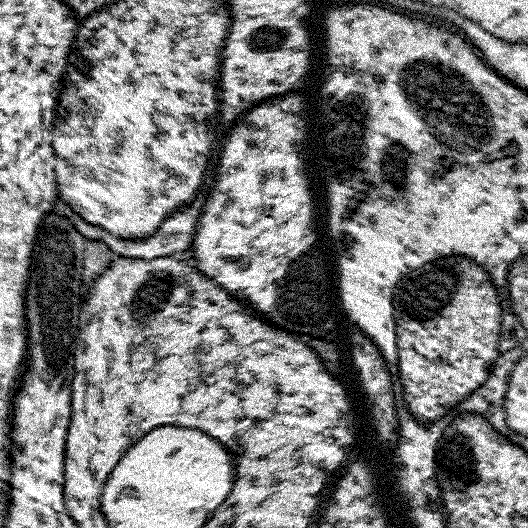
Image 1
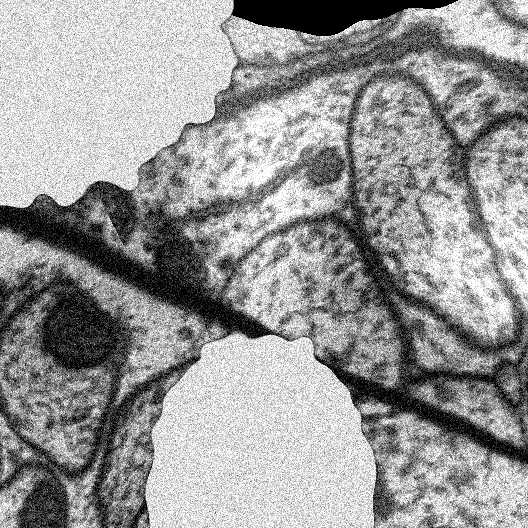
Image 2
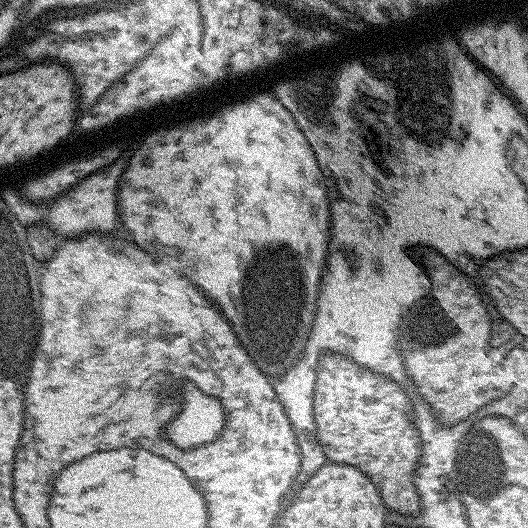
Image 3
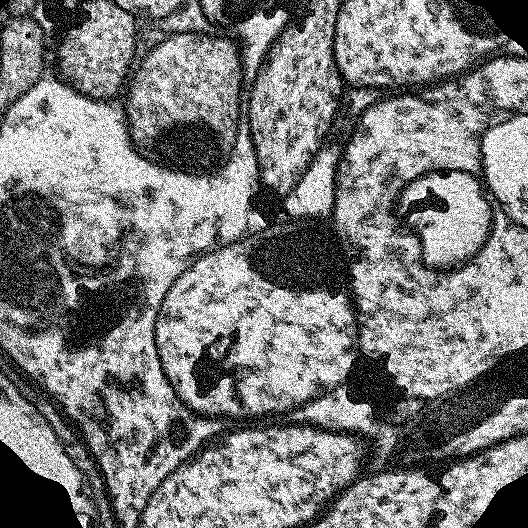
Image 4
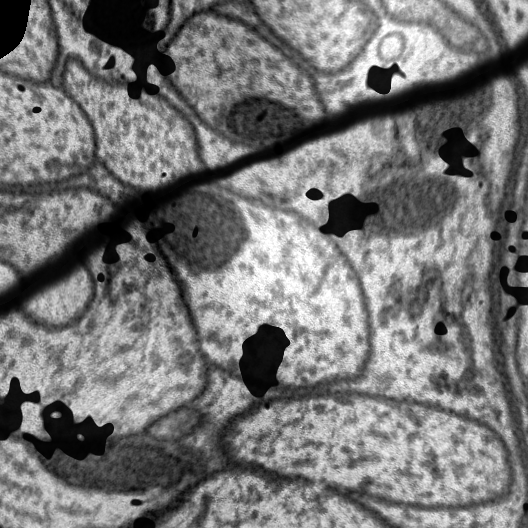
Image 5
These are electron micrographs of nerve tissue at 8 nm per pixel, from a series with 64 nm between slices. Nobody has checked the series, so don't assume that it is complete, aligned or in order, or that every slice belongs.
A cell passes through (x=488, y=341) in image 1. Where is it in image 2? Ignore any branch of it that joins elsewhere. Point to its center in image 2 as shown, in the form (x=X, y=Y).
(x=50, y=369)

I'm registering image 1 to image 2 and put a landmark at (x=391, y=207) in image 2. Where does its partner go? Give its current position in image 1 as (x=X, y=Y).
(x=173, y=95)

